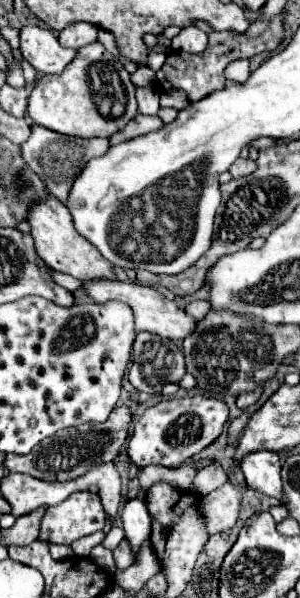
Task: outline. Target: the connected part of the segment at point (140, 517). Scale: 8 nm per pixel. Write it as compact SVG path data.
M139 498L127 500L125 506L121 508L121 518L123 518L125 538L131 542L133 552L137 554L141 544L149 538L149 532L151 532L151 518L145 502Z

